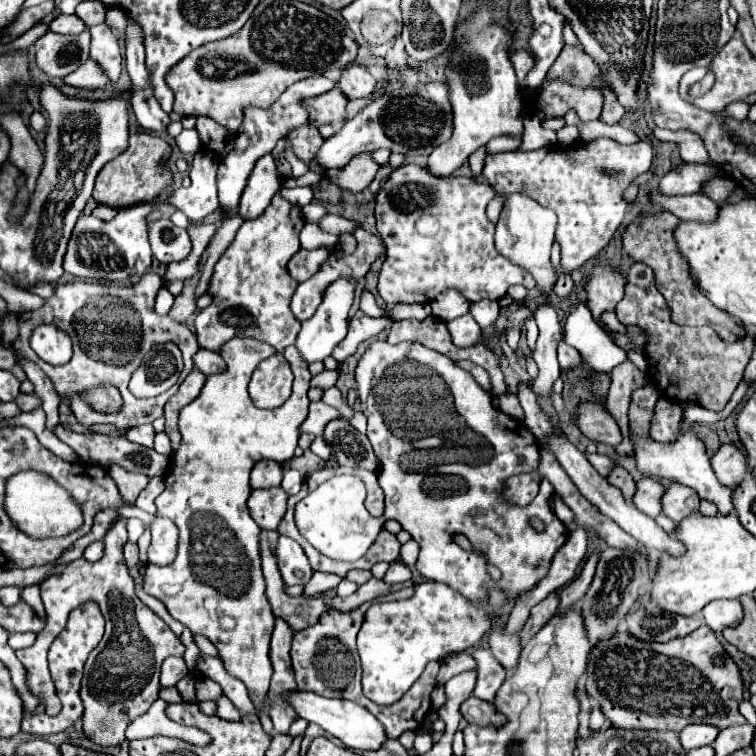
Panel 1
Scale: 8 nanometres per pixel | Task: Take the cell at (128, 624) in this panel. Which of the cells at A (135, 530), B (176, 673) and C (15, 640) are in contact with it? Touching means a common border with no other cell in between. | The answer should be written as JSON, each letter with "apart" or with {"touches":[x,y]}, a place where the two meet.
{"A":{"touches":[127,530]},"B":{"touches":[163,662]},"C":{"touches":[30,645]}}

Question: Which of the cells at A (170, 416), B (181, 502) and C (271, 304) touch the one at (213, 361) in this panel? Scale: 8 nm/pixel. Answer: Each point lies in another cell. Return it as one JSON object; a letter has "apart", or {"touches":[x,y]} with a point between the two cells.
{"A":{"touches":[200,371]},"B":{"touches":[224,366]},"C":{"touches":[209,349]}}

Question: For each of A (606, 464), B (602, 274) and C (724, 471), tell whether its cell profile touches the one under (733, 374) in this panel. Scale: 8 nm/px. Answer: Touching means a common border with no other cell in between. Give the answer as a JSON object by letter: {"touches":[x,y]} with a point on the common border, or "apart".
{"A":"apart","B":{"touches":[623,291]},"C":"apart"}

